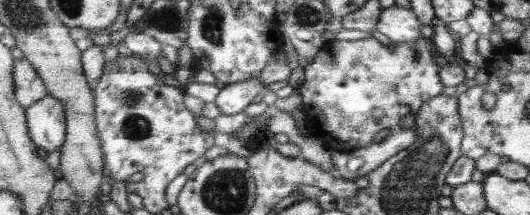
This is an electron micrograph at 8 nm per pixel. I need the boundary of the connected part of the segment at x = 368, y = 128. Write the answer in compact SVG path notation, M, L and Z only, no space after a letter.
M371 37L328 42L318 57L307 64L305 83L299 87L303 96L300 108L308 117L310 134L321 137L330 148L343 151L365 147L381 129L395 129L407 113L417 112L427 99L441 94L444 85L433 53L428 39L417 43L395 42L392 47L385 47L378 40L373 43Z

